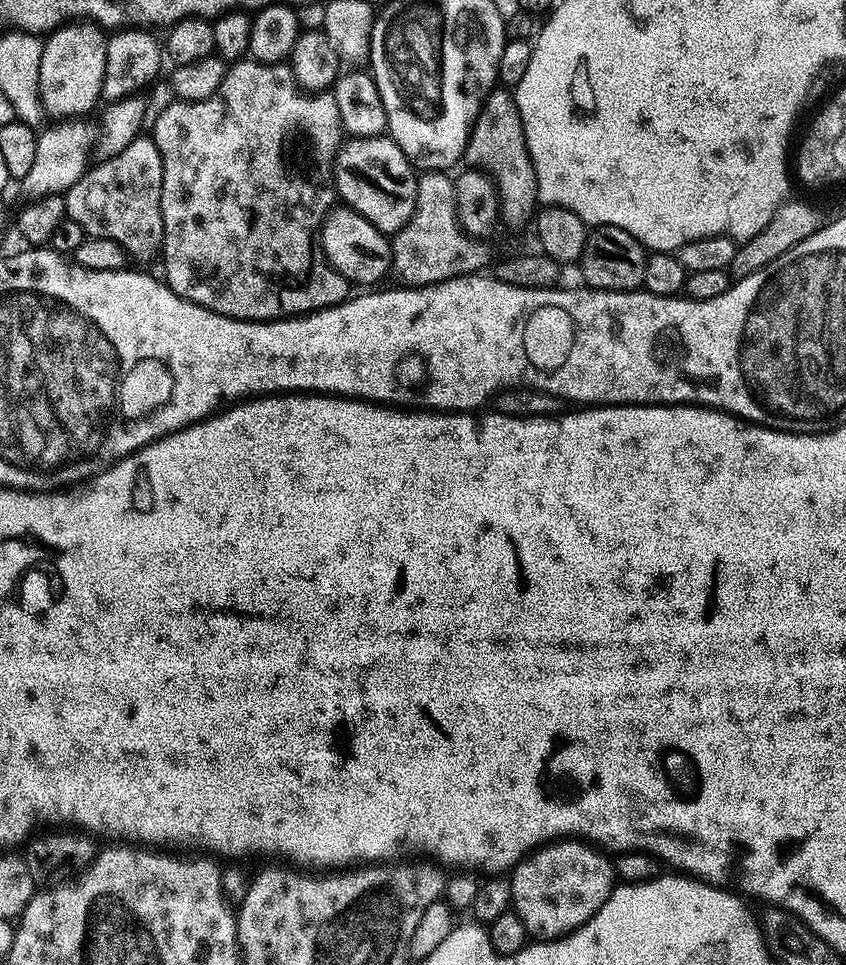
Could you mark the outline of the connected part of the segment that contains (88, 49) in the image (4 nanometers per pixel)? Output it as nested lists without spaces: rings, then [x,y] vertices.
[[[69,22],[56,29],[43,41],[40,83],[40,105],[57,121],[87,117],[87,112],[101,103],[102,78],[106,74],[105,29],[91,22]]]

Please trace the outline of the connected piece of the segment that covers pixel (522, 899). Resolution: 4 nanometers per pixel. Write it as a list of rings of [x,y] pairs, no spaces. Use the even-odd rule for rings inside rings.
[[[565,838],[545,844],[516,865],[510,874],[511,911],[522,918],[529,937],[543,942],[568,936],[604,905],[617,883],[613,861],[607,858],[601,849],[579,838]]]

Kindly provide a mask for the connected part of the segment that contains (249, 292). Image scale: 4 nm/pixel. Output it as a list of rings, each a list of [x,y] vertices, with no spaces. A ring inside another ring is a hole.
[[[251,58],[237,60],[225,71],[222,78],[222,86],[218,86],[218,90],[214,90],[214,94],[210,98],[205,100],[176,100],[170,106],[166,106],[166,110],[162,110],[162,114],[158,114],[158,122],[154,122],[154,126],[150,129],[150,139],[158,146],[158,154],[162,154],[162,226],[164,227],[164,246],[162,249],[164,273],[162,273],[162,276],[168,288],[174,290],[174,294],[178,294],[206,310],[214,310],[214,314],[222,314],[235,320],[263,320],[265,322],[282,320],[289,316],[306,316],[309,312],[317,312],[323,308],[332,308],[335,304],[340,304],[344,300],[349,299],[350,291],[348,292],[348,288],[350,289],[350,281],[342,274],[338,274],[338,270],[334,270],[334,266],[330,266],[330,262],[320,245],[320,227],[324,225],[324,217],[332,211],[338,200],[336,183],[332,177],[332,164],[336,160],[336,152],[341,146],[344,135],[344,127],[338,118],[338,105],[334,102],[331,91],[309,94],[297,88],[296,80],[292,77],[291,67],[287,63],[259,64],[257,60]]]

